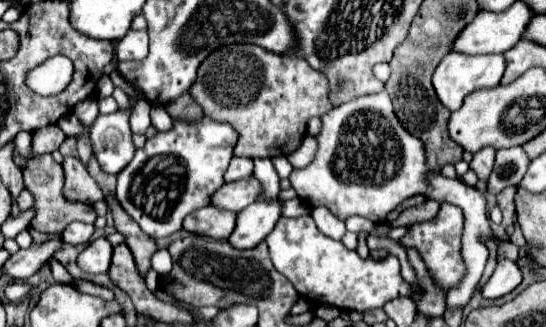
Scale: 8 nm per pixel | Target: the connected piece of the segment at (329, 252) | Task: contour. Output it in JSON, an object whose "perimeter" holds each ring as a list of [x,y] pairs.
{"perimeter":[[[280,216],[274,230],[266,236],[272,264],[284,274],[298,294],[310,304],[330,304],[340,310],[374,310],[398,296],[410,296],[410,286],[400,276],[400,262],[396,256],[386,256],[380,262],[372,258],[362,260],[356,250],[348,250],[340,240],[324,236],[312,216],[284,218]]]}

